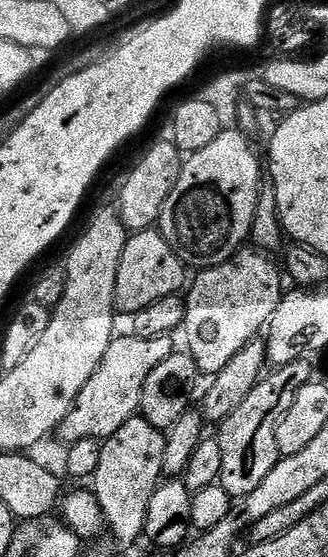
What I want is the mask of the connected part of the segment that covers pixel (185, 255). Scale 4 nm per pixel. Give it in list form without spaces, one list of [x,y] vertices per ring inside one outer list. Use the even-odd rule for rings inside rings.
[[[222,130],[216,141],[204,145],[204,149],[193,152],[183,162],[180,177],[172,193],[168,193],[168,201],[164,201],[164,209],[156,224],[176,257],[180,257],[180,261],[190,269],[215,267],[228,261],[243,250],[250,237],[252,221],[256,217],[258,193],[264,186],[264,167],[258,164],[258,155],[250,144],[251,136],[241,130],[233,130]]]

